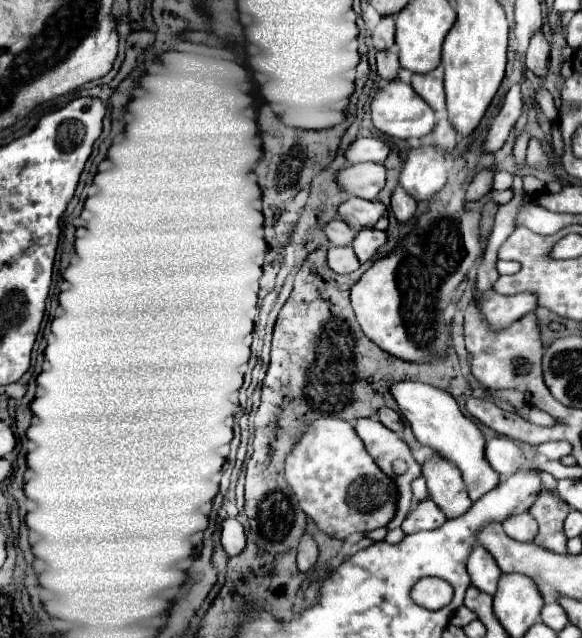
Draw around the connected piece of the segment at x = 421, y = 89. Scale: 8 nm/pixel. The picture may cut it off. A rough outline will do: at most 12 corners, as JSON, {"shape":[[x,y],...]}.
{"shape":[[442,65],[426,75],[412,75],[414,91],[444,113]]}

